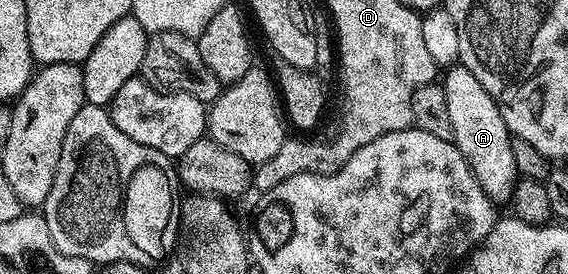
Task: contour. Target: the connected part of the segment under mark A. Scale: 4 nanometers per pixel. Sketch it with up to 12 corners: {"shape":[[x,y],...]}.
{"shape":[[455,65],[441,80],[452,141],[480,189],[509,204],[520,178],[496,101]]}

